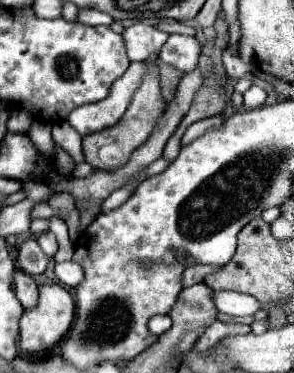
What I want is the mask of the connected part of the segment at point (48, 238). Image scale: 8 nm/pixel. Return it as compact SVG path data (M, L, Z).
M45 231L43 235L37 237L37 243L41 245L41 249L47 253L47 257L53 257L55 251L57 251L57 241L55 241L55 235L51 231Z

